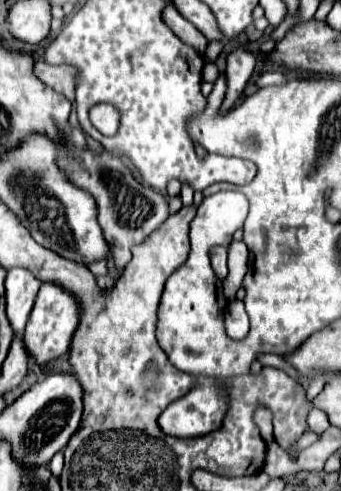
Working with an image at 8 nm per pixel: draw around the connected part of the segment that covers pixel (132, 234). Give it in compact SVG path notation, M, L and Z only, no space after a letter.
M86 150L78 158L62 156L60 164L68 172L70 180L76 186L88 190L96 198L98 222L102 226L106 242L110 244L110 248L114 252L116 266L122 270L130 262L132 246L142 244L168 218L168 202L166 202L166 198L162 194L142 186L140 182L136 182L132 178L130 170L124 166L124 162L120 158L110 156L106 150L100 156L92 154L90 150Z

